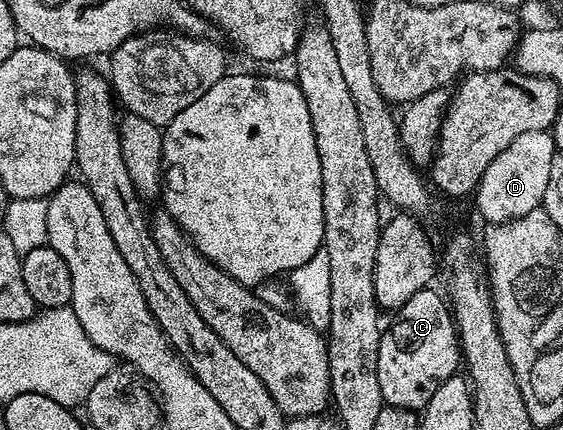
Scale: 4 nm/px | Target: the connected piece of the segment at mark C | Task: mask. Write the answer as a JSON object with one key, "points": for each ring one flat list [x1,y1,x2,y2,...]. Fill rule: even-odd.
{"points":[[433,290,415,293,404,303,396,312,397,320,384,328,379,341,379,389,390,407,420,412,435,389,458,374,462,366,461,340,457,338,453,312,446,296]]}

